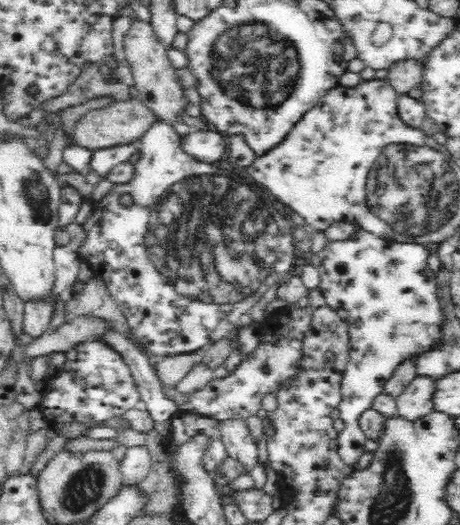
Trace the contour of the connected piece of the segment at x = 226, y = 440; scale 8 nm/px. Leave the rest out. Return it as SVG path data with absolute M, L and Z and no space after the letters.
M233 418L220 422L220 433L228 456L247 468L247 473L258 463L258 443L249 430L246 419Z

